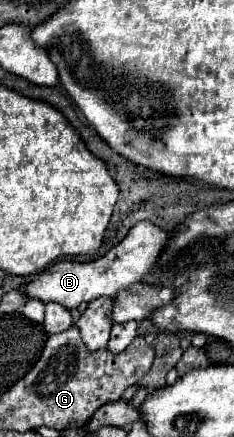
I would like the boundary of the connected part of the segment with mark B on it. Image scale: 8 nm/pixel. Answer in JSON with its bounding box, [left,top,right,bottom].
[24,220,174,310]

